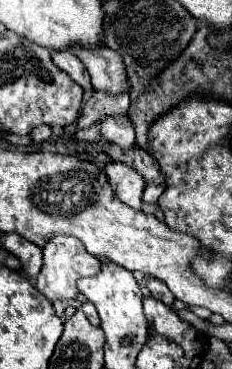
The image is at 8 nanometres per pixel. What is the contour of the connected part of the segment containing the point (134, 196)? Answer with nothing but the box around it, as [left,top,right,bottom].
[105,163,145,209]

